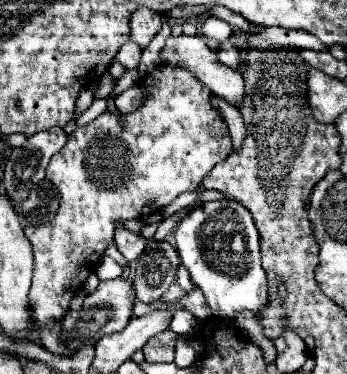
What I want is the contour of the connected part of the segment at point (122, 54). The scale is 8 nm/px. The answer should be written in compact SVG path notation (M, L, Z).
M127 42L125 46L121 46L121 50L117 52L117 56L115 56L115 60L117 62L121 62L125 68L137 68L137 64L139 64L139 58L141 58L141 48L137 46L137 44L133 44L133 42Z

